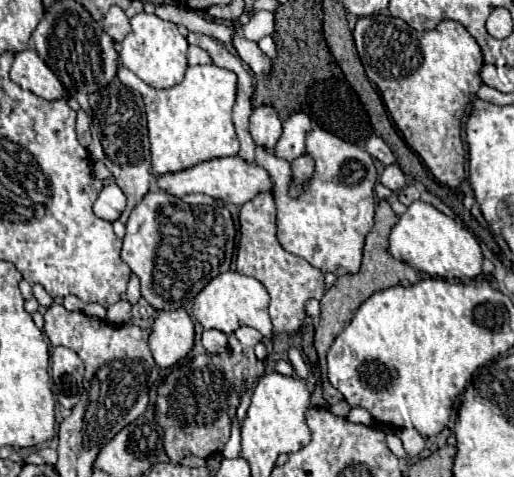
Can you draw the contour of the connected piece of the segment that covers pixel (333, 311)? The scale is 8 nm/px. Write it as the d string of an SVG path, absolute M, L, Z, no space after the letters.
M381 200L377 204L377 210L375 210L375 226L373 230L369 232L367 236L367 242L365 242L365 252L363 252L363 264L361 264L361 270L353 276L341 276L337 278L337 282L325 292L325 296L321 298L321 320L315 328L315 350L319 354L319 364L321 364L321 378L323 378L323 396L329 404L337 404L343 400L343 394L337 392L329 380L327 380L327 374L325 374L325 354L329 350L329 346L333 344L335 336L351 322L353 314L357 312L357 308L375 292L379 290L385 290L385 288L391 288L391 286L411 286L419 280L417 276L417 270L413 266L407 266L399 260L395 260L389 252L387 252L387 238L389 238L389 232L391 228L397 224L397 214L391 210L389 202L387 200Z

